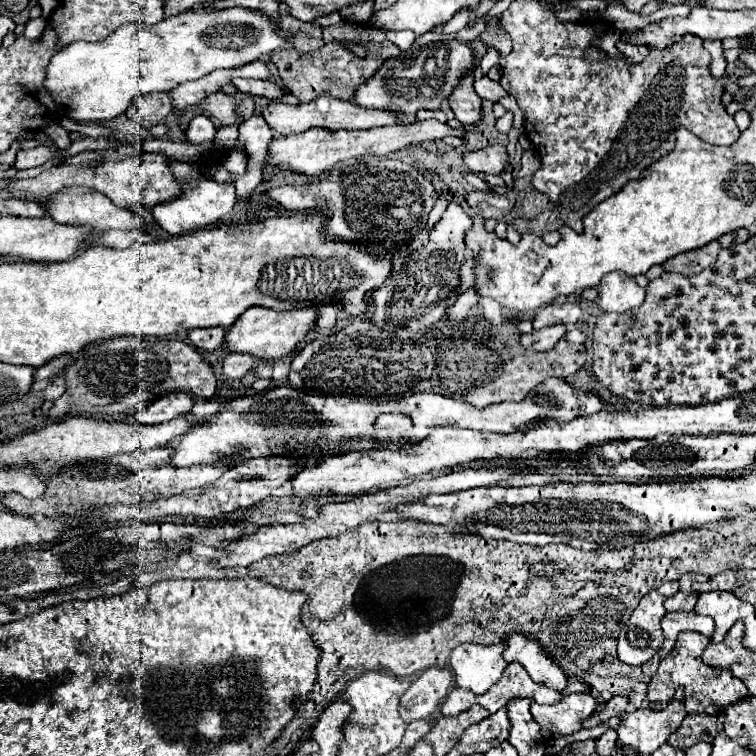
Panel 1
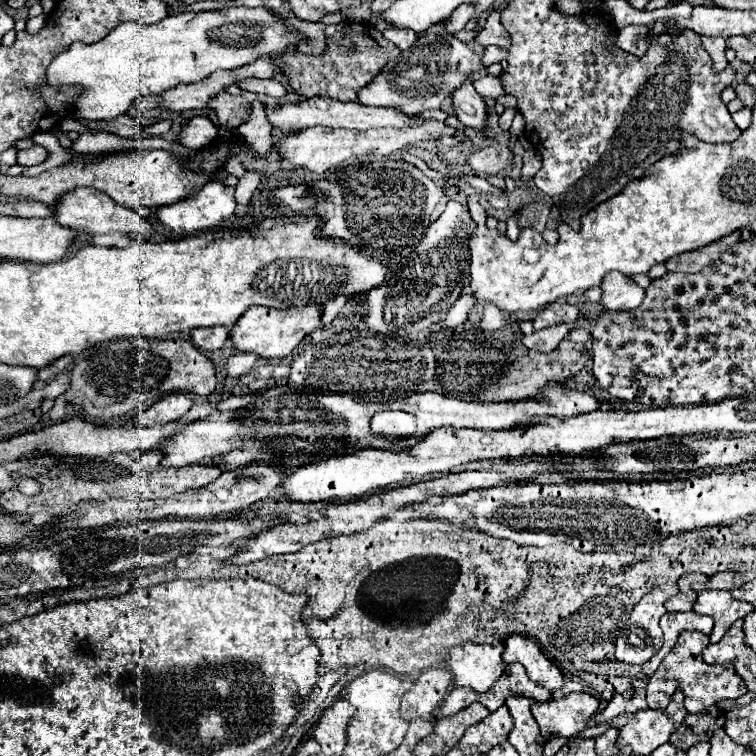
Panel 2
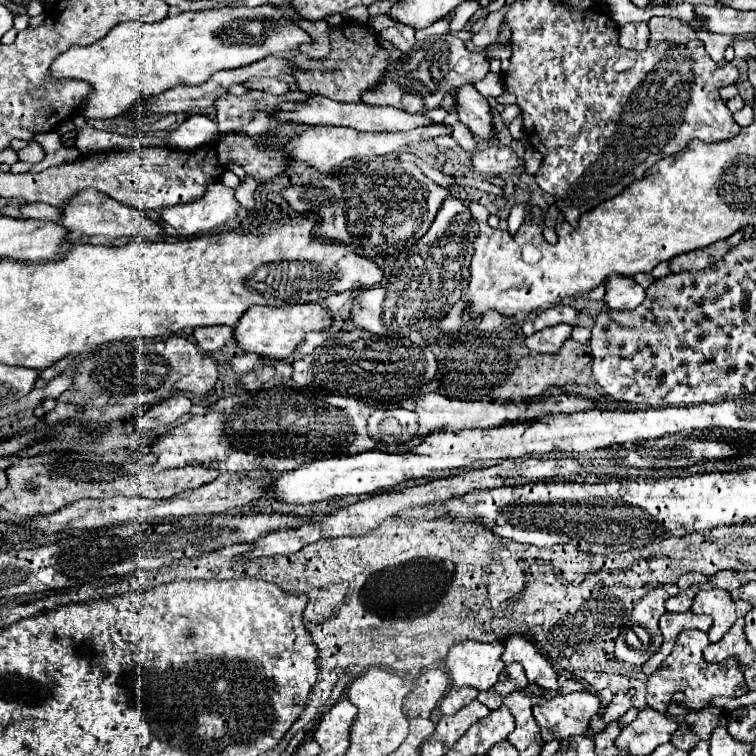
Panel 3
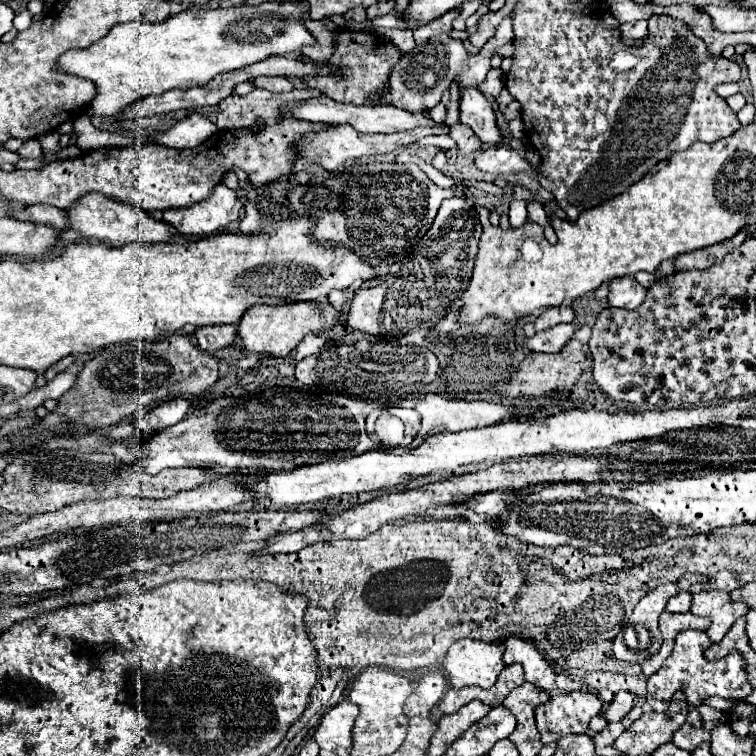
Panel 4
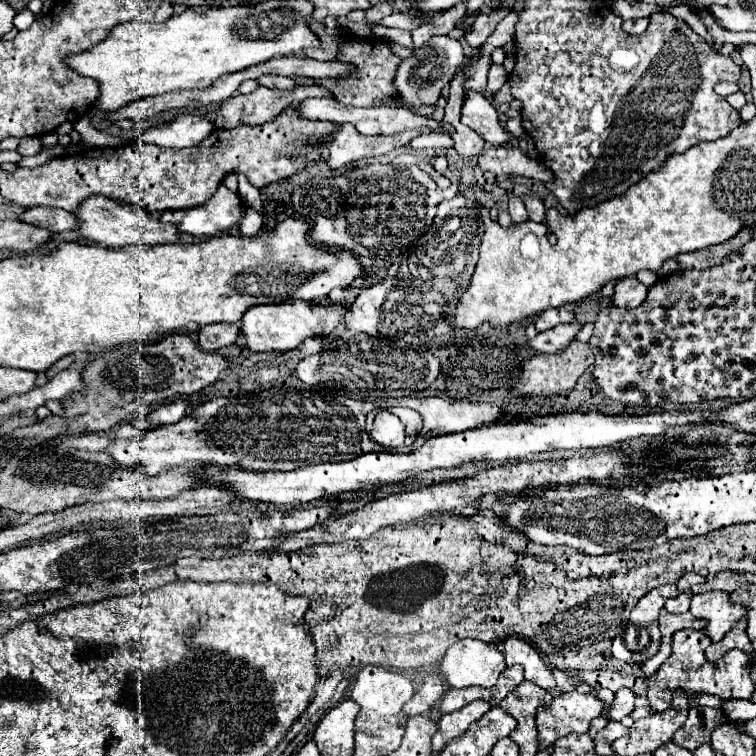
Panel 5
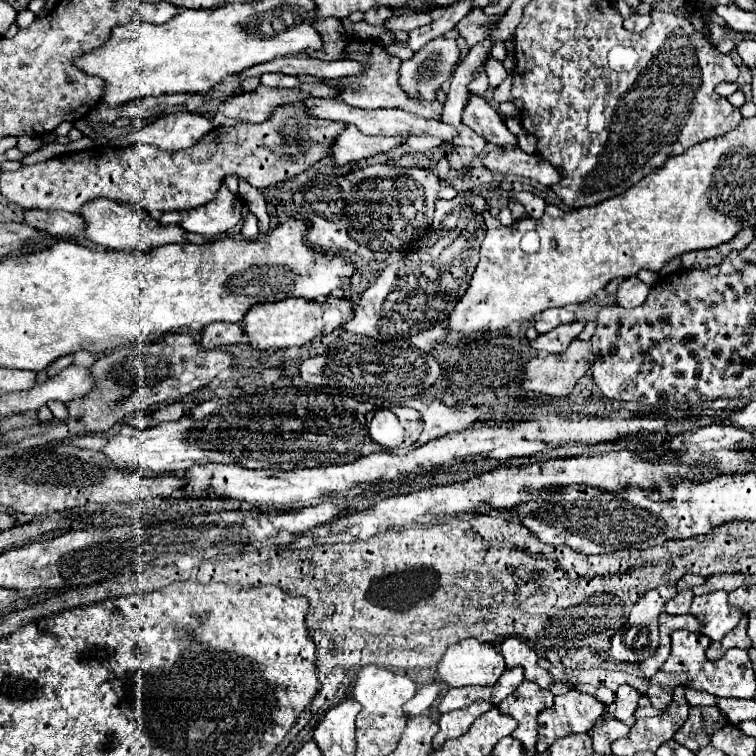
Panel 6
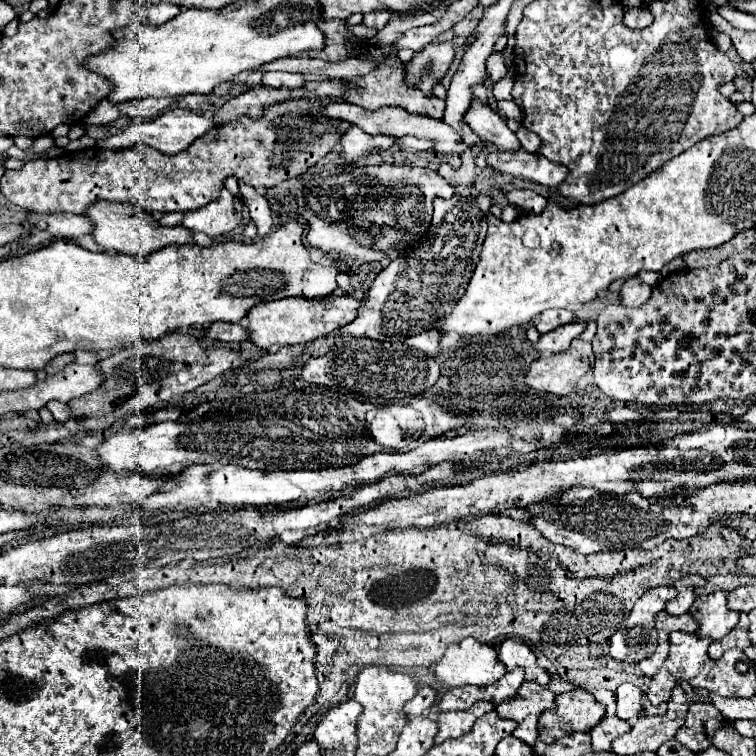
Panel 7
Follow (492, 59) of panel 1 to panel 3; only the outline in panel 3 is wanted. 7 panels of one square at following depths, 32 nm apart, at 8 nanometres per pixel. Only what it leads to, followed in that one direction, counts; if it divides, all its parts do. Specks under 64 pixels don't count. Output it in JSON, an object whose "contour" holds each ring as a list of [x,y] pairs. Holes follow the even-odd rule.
{"contour":[[[510,44],[503,45],[503,46],[492,45],[492,46],[488,47],[488,59],[489,60],[505,59],[506,53],[507,53],[507,59],[510,58],[511,54],[512,54],[512,49],[511,49]]]}

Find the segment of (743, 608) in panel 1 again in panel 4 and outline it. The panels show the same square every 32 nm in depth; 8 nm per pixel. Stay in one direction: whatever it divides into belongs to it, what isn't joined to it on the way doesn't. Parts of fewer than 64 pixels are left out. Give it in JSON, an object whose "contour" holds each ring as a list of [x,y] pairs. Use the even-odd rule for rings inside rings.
{"contour":[[[706,590],[706,592],[694,594],[692,606],[690,606],[692,614],[712,618],[712,624],[706,630],[706,634],[712,642],[720,642],[722,636],[732,628],[732,624],[740,616],[746,616],[748,610],[750,610],[748,604],[732,602],[730,594],[720,592],[720,590]]]}

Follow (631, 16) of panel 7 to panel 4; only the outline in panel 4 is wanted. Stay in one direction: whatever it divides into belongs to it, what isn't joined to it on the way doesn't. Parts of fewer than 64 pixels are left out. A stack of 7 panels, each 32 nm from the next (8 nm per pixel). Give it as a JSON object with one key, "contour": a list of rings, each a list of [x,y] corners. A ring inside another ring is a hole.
{"contour":[[[638,20],[638,22],[622,24],[620,32],[622,32],[624,44],[642,44],[646,34],[648,34],[648,22],[646,20]]]}

